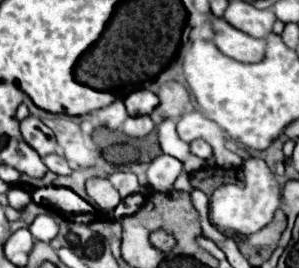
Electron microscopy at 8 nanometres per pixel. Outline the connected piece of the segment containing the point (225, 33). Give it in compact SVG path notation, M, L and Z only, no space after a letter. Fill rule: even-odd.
M210 18L214 28L214 44L218 50L238 62L258 62L264 56L264 40L252 38L234 26L230 26L224 18Z

